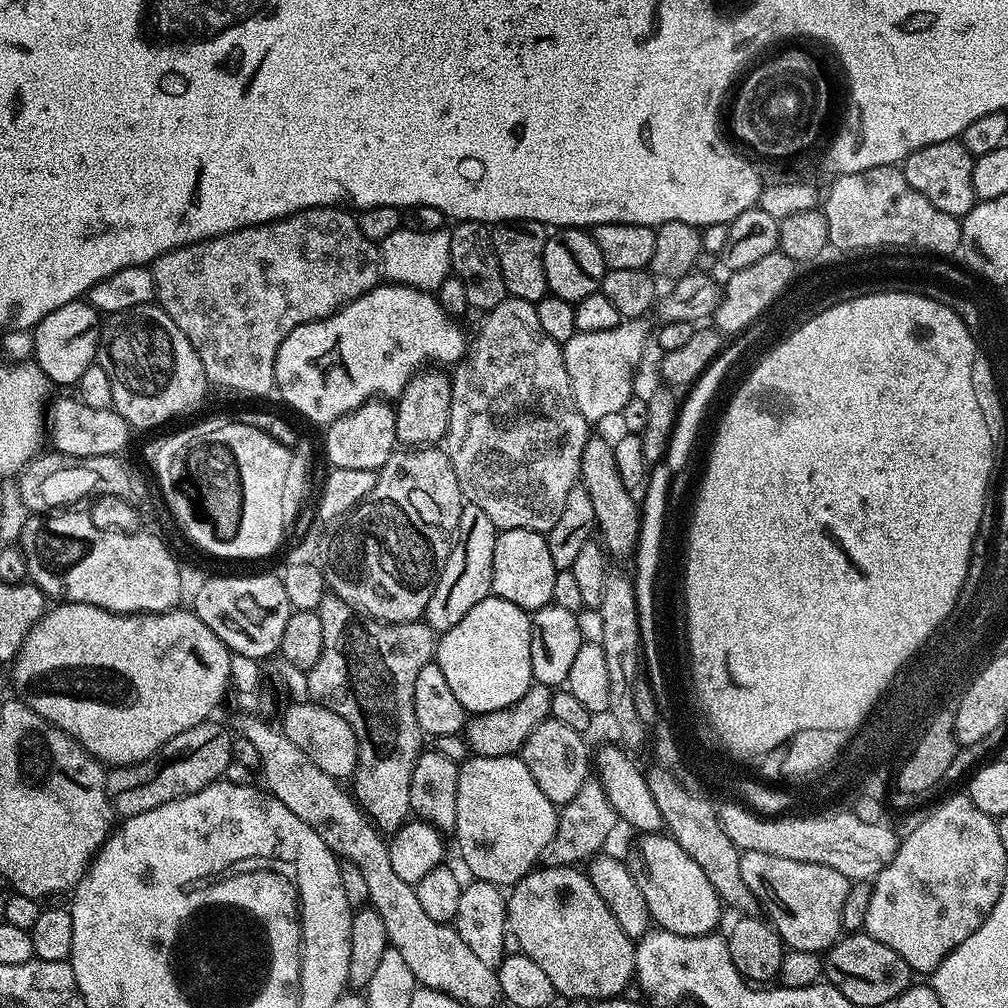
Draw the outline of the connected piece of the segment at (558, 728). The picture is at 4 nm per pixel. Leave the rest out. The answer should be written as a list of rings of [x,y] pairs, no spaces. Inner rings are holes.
[[[549,718],[543,720],[534,730],[534,734],[530,734],[530,738],[526,738],[526,742],[520,747],[518,755],[523,760],[526,770],[534,774],[538,790],[542,790],[542,794],[546,794],[546,798],[550,798],[550,802],[554,805],[562,806],[570,802],[574,794],[582,790],[582,782],[590,778],[588,772],[590,752],[588,756],[584,739],[581,733],[570,730],[570,726]]]

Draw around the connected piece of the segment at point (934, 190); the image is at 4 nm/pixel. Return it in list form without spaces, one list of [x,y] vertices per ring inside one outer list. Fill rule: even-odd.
[[[959,139],[934,142],[914,150],[902,162],[902,171],[906,182],[910,182],[922,198],[930,198],[930,202],[934,202],[938,210],[946,210],[946,214],[962,218],[978,203],[974,194],[974,157]]]

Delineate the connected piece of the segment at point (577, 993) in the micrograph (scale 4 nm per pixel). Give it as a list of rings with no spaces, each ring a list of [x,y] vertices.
[[[537,866],[511,885],[506,899],[508,930],[511,939],[516,939],[515,947],[538,962],[561,997],[611,1000],[634,980],[637,945],[579,867]]]

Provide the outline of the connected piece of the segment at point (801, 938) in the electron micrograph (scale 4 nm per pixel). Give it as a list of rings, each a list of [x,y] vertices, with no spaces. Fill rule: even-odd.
[[[744,852],[740,857],[740,873],[762,912],[764,908],[763,915],[789,949],[824,954],[840,939],[842,905],[850,882],[838,870],[825,864],[794,862],[794,858],[778,858],[774,854]]]

